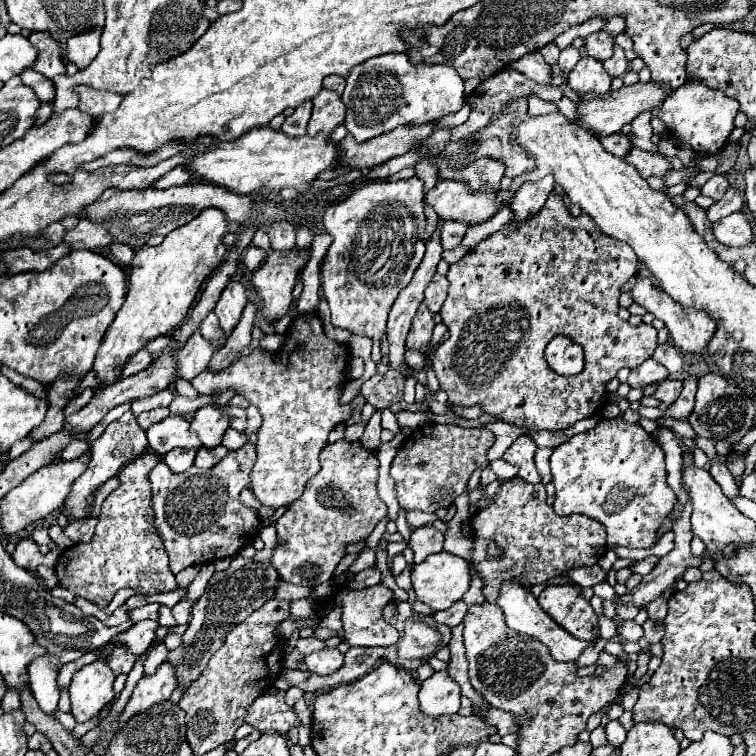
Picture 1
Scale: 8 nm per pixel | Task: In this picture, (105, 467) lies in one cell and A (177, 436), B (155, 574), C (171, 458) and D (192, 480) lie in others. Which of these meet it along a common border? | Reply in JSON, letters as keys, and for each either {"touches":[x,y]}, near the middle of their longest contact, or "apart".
{"A":{"touches":[147,441]},"B":{"touches":[131,461]},"C":"apart","D":"apart"}

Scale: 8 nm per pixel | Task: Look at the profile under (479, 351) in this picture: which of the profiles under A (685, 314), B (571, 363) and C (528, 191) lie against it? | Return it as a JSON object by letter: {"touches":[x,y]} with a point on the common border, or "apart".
{"A":{"touches":[643,276]},"B":{"touches":[577,344]},"C":{"touches":[535,215]}}

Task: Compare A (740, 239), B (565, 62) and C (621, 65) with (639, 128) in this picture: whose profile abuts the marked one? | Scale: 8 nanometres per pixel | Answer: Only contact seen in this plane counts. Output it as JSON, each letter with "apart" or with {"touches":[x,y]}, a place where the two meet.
{"A":"apart","B":"apart","C":"apart"}

